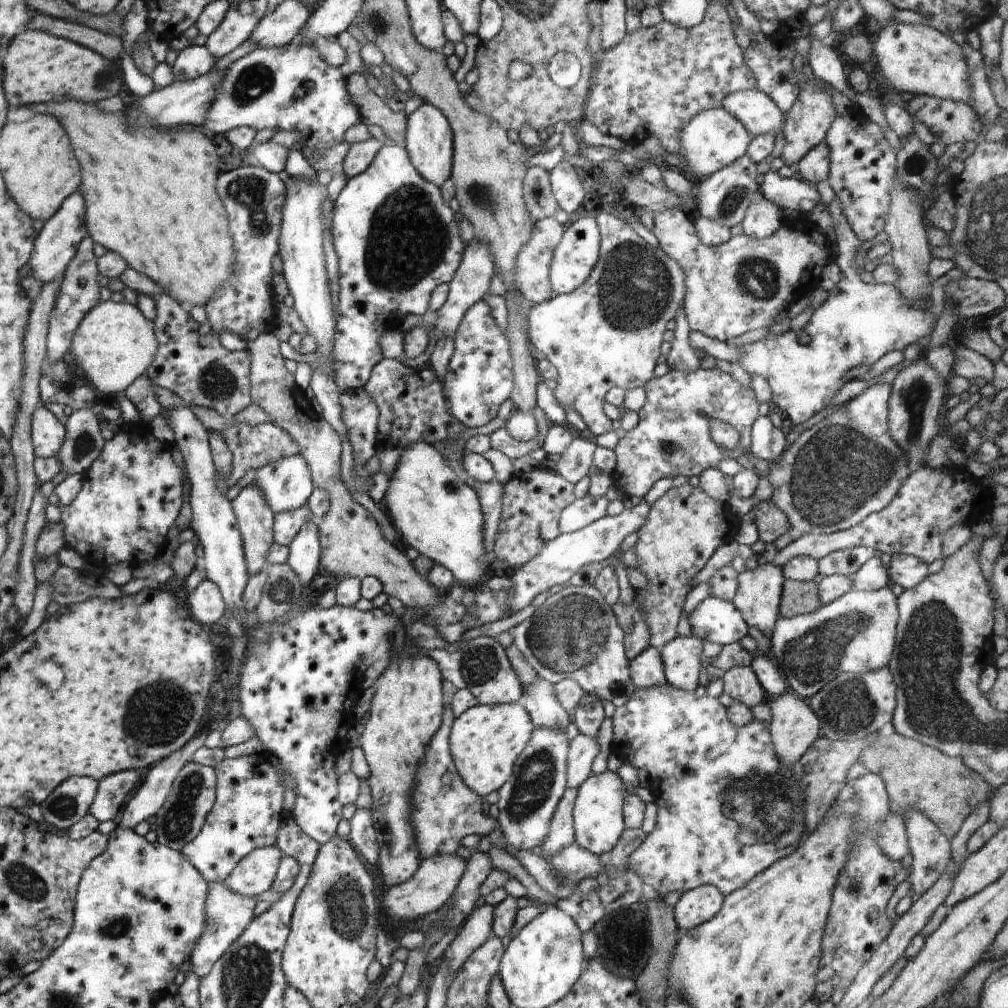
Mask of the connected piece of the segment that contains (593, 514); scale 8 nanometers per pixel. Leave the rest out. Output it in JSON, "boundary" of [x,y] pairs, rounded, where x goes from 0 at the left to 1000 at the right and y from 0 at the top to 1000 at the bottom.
{"boundary":[[[583,490],[574,495],[570,494],[569,498],[557,508],[555,527],[566,529],[591,518],[594,514],[601,512],[603,501],[601,491],[589,494]]]}

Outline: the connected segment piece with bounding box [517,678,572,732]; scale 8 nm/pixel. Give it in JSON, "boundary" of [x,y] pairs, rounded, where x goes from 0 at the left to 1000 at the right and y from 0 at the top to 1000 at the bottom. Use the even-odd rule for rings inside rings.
{"boundary":[[[534,674],[524,683],[519,683],[519,690],[513,696],[524,706],[532,723],[555,723],[562,726],[567,712],[556,700],[546,676]]]}

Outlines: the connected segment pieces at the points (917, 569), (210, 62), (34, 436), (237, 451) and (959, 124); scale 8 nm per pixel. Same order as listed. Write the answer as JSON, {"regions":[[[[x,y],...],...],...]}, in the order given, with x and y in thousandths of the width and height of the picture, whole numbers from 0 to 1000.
{"regions":[[[[897,549],[884,551],[880,561],[883,577],[895,581],[897,585],[907,583],[921,571],[921,561],[912,554]]],[[[189,45],[179,51],[171,65],[175,80],[188,80],[210,69],[215,58],[201,46]]],[[[40,401],[31,413],[31,438],[36,453],[56,453],[65,433],[64,423]]],[[[261,416],[260,420],[252,423],[238,420],[224,424],[218,431],[222,434],[231,454],[227,462],[228,468],[225,471],[215,468],[213,472],[213,481],[219,491],[224,490],[234,478],[240,476],[246,466],[250,466],[250,464],[256,466],[258,463],[276,458],[278,455],[296,451],[298,448],[295,438],[283,427],[270,419],[264,420]]],[[[908,94],[900,101],[900,110],[909,119],[917,122],[926,132],[929,141],[937,144],[953,143],[959,139],[968,139],[972,135],[975,121],[966,108],[957,101],[932,98],[921,94]]]]}

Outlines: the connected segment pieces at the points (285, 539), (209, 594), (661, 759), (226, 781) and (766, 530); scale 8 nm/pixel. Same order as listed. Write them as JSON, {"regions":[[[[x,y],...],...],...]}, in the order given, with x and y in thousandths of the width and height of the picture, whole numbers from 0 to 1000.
{"regions":[[[[305,501],[291,507],[277,508],[273,510],[271,518],[271,536],[276,540],[286,542],[301,520],[312,515]]],[[[205,573],[188,589],[185,599],[189,610],[201,621],[221,616],[225,607],[218,584]]],[[[665,679],[652,680],[646,684],[630,684],[623,696],[611,701],[608,709],[608,733],[606,747],[617,757],[625,757],[628,761],[637,762],[644,768],[643,782],[650,791],[653,800],[652,815],[649,823],[641,828],[637,837],[625,848],[624,856],[629,867],[637,875],[645,877],[650,885],[657,889],[668,883],[684,884],[696,878],[708,878],[720,889],[731,881],[743,876],[753,865],[762,861],[769,853],[783,848],[793,840],[802,829],[799,825],[799,806],[797,803],[796,786],[793,779],[785,772],[785,768],[775,759],[769,749],[763,722],[755,716],[748,715],[732,721],[722,713],[722,702],[718,701],[711,692],[691,691],[688,688],[669,683]]],[[[265,748],[222,753],[213,762],[213,795],[204,809],[196,829],[178,845],[188,853],[205,876],[222,874],[230,862],[253,841],[273,837],[274,825],[281,813],[286,788]]],[[[764,496],[757,497],[748,502],[746,508],[751,520],[753,535],[756,538],[768,538],[783,526],[781,512]]]]}

